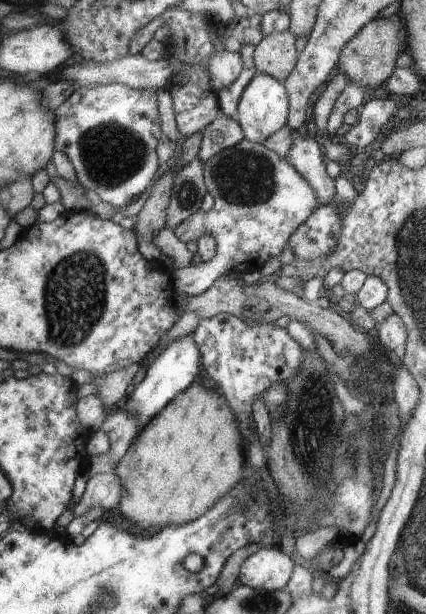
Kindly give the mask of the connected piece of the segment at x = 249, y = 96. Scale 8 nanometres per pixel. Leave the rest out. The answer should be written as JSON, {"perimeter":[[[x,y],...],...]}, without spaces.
{"perimeter":[[[255,73],[243,89],[238,104],[238,120],[247,140],[263,143],[270,134],[286,125],[290,112],[289,93],[284,82],[267,73]]]}

